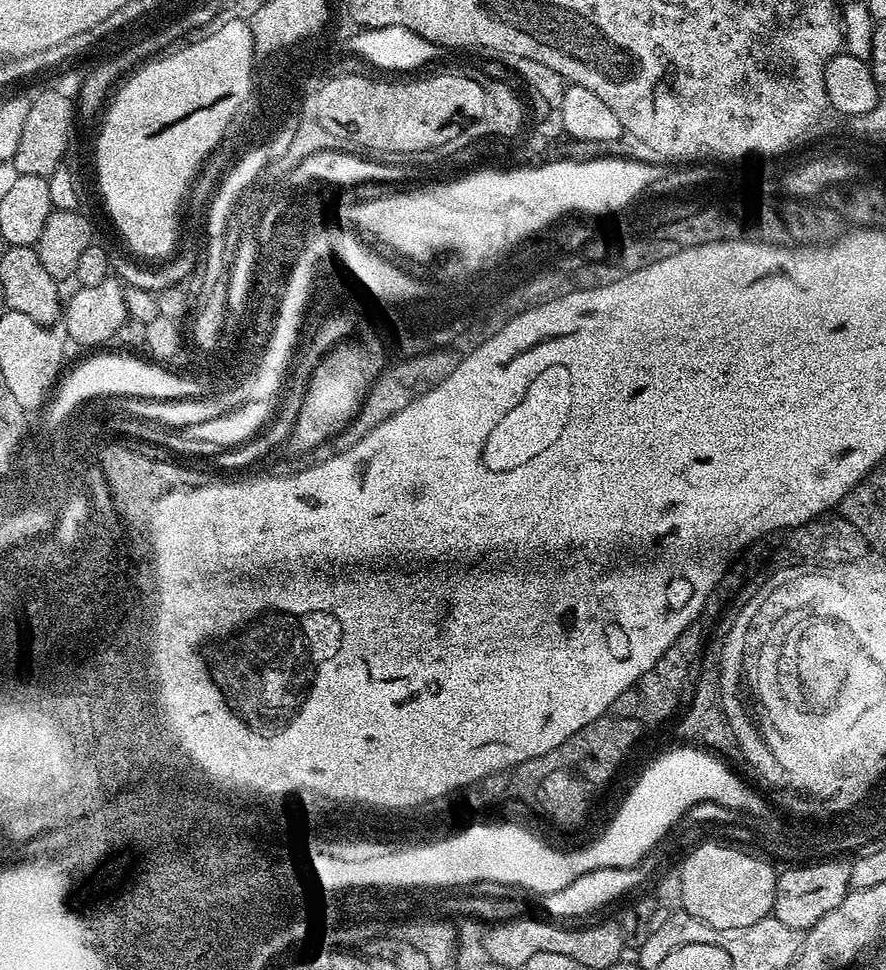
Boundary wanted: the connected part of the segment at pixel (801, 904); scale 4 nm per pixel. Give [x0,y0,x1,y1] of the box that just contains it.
[772,858,848,930]

